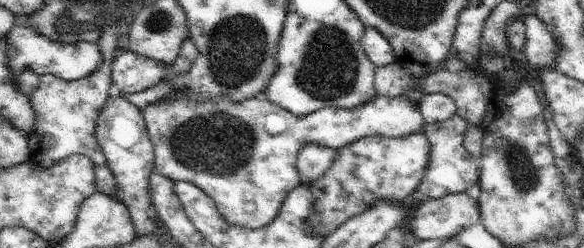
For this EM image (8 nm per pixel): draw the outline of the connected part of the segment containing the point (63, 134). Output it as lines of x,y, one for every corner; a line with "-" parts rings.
113,24
103,30
97,41
102,62
89,75
76,80
63,80
53,74
40,75
38,88
29,96
36,113
34,127
28,137
28,159
34,168
48,168
62,159
75,154
87,156
94,163
94,172
99,191
110,195
116,186
115,176
106,165
105,154
96,140
96,119
112,92
110,78
114,60
119,25

